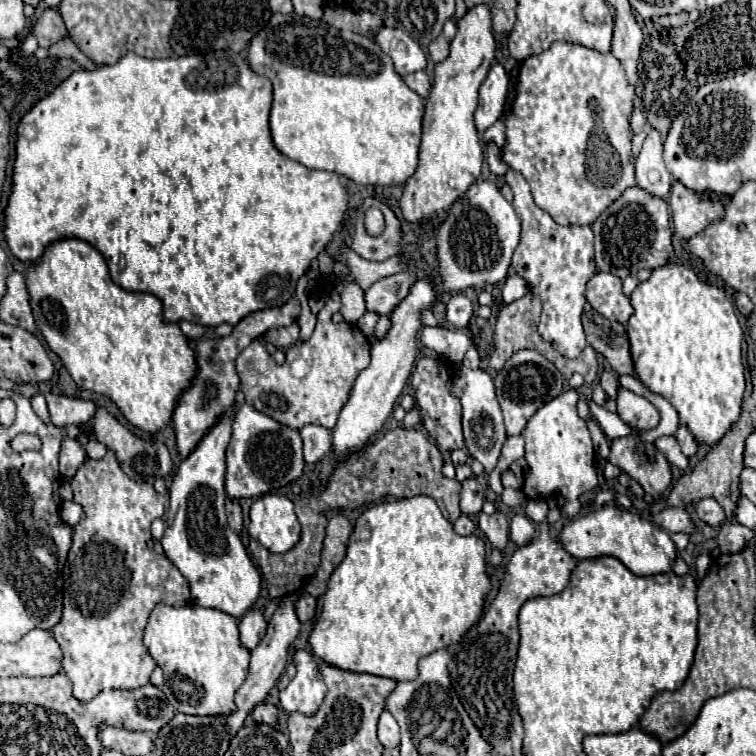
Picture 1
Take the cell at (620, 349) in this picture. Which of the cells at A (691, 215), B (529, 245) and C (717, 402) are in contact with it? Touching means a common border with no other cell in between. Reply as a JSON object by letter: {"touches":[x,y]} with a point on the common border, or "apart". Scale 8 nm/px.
{"A":"apart","B":{"touches":[582,324]},"C":{"touches":[630,352]}}

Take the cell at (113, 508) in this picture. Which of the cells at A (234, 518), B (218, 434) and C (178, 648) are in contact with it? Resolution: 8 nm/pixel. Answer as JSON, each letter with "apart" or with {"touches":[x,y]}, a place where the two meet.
{"A":"apart","B":{"touches":[182,575]},"C":{"touches":[146,624]}}

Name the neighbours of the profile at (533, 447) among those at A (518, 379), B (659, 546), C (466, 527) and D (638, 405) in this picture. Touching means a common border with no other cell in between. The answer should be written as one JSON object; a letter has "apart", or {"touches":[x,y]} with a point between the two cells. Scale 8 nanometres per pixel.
{"A":{"touches":[539,408]},"B":{"touches":[577,515]},"C":"apart","D":"apart"}

